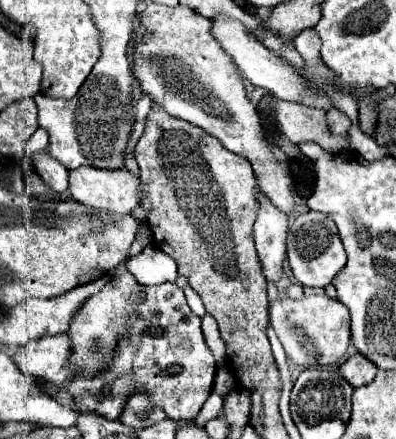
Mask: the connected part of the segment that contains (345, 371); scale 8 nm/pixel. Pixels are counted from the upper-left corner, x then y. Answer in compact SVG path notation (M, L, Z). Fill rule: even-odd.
M360 353L354 355L354 357L350 357L350 359L346 359L346 361L340 365L342 377L344 377L354 389L372 383L372 379L376 377L376 371L378 371L378 367L376 367L372 361L368 361L364 355L360 355Z

